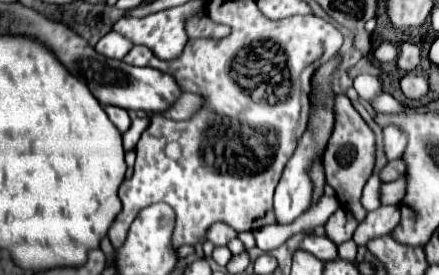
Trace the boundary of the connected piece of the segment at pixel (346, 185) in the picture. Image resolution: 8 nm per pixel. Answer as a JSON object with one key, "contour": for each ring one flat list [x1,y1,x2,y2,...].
{"contour":[[338,94,334,96,334,130,324,152,326,182,336,190,340,204,348,208,360,222,366,216,366,210,360,206,360,196,366,180,372,174,372,168,374,168,374,132,354,110,352,102,344,94]]}

